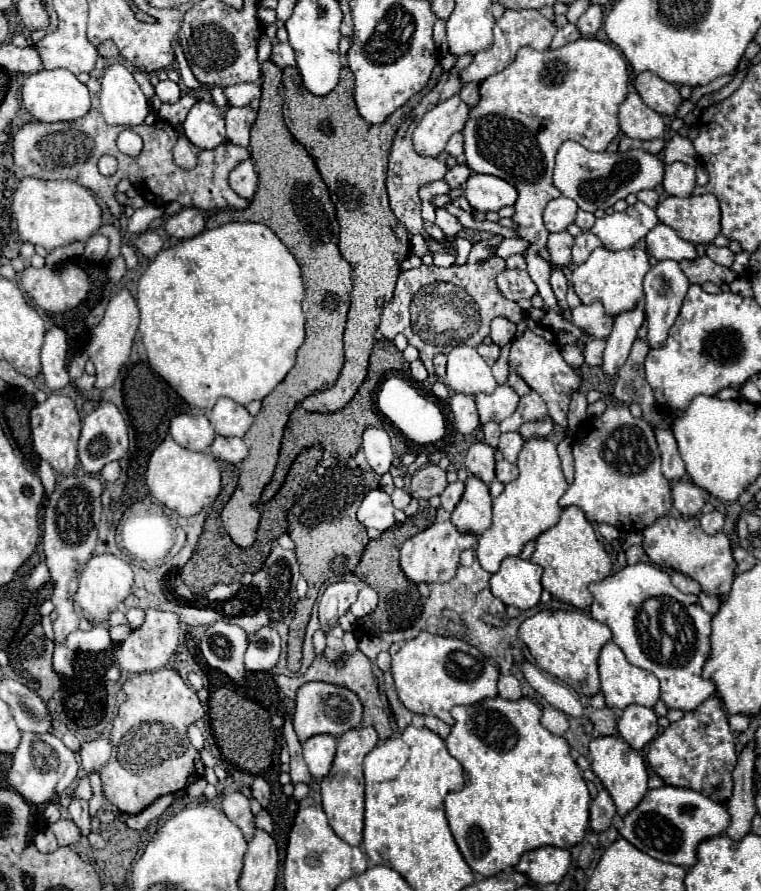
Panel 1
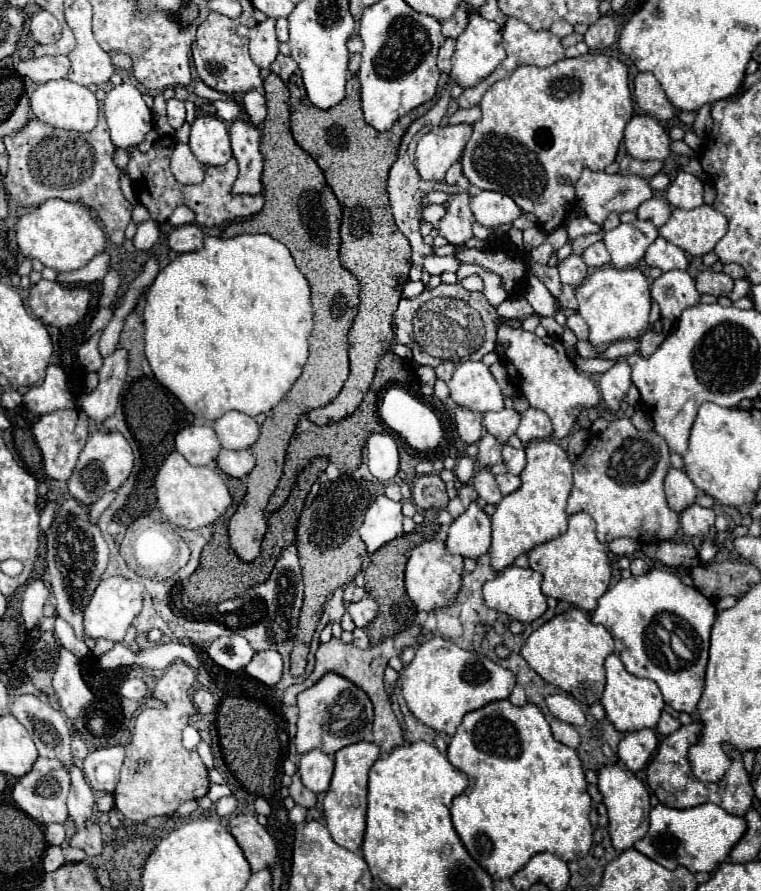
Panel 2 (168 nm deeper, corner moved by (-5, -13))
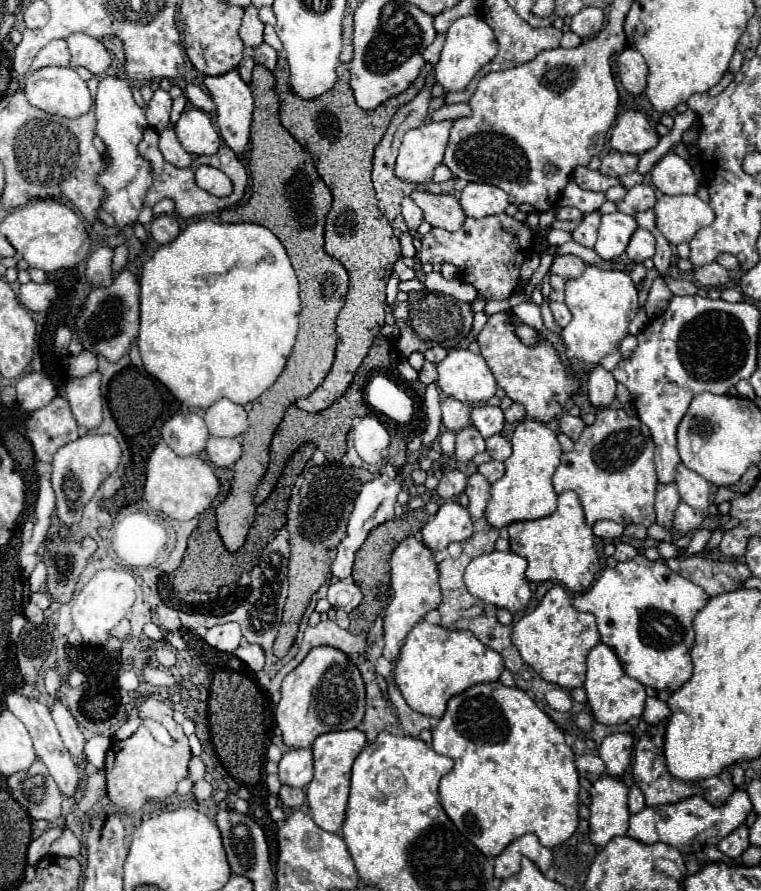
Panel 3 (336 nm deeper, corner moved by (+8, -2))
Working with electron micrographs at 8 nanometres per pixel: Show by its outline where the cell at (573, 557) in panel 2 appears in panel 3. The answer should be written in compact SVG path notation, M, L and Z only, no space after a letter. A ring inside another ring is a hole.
M563 492L559 496L557 510L551 516L515 522L507 530L511 536L511 550L529 562L525 574L529 582L553 580L569 588L573 594L581 594L595 580L591 568L599 568L599 558L593 546L593 532L585 524L583 508L575 492Z

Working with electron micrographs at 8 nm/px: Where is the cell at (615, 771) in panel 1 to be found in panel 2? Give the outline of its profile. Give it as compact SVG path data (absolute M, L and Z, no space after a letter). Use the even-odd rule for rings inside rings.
M616 763L610 767L604 767L598 771L598 789L604 797L604 805L608 809L608 833L612 847L622 853L626 849L632 849L636 841L640 841L646 835L648 829L648 815L650 815L650 795L640 779L636 779L634 773L630 773L624 765Z

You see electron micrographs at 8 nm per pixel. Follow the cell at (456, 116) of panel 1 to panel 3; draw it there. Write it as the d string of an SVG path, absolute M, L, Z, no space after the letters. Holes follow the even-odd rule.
M425 122L405 131L395 174L407 182L431 182L433 168L443 162L443 152L449 140L449 130L453 122Z

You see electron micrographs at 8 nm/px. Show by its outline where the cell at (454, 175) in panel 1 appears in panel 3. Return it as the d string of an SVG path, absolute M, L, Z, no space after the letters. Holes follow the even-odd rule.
M415 190L409 198L423 210L425 222L433 228L459 230L465 222L465 212L453 194L429 194Z

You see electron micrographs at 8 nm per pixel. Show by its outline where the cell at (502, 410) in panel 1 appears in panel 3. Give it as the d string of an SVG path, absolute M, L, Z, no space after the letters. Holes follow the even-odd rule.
M475 406L471 410L471 422L473 426L481 432L483 438L495 436L501 432L505 420L503 420L503 410L499 406Z

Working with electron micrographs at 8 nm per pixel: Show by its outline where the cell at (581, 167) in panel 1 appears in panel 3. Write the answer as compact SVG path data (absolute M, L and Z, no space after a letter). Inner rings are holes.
M577 166L573 172L573 180L579 188L593 192L607 192L611 186L621 186L617 176L605 176L599 170L591 170L587 166Z

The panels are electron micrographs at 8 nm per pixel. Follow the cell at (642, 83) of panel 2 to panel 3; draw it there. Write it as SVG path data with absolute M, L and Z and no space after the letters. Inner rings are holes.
M625 48L617 56L617 76L629 94L637 96L637 94L645 92L647 64L645 64L643 56L633 48Z

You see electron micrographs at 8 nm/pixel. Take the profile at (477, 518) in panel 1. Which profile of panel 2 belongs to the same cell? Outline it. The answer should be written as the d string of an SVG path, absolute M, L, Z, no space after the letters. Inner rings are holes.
M472 503L454 523L450 525L448 537L446 537L446 549L452 555L460 557L474 557L488 553L490 547L490 517Z

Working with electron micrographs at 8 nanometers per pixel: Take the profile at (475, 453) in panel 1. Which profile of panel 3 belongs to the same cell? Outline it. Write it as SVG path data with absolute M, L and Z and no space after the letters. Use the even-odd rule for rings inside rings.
M475 472L469 476L469 482L467 482L467 496L469 496L469 512L471 512L471 518L477 522L483 512L485 512L485 506L487 506L487 500L489 500L489 482L483 474Z

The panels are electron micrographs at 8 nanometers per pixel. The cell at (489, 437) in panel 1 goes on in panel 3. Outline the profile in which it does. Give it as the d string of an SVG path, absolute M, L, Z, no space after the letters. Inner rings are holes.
M467 426L457 432L457 446L455 446L455 456L461 462L469 462L477 452L485 450L485 440L477 432L477 428Z

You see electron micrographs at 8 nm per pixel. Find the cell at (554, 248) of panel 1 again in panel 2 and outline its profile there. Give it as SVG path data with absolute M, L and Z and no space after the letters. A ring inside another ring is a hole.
M570 255L564 263L558 265L558 269L560 269L560 281L574 287L578 287L588 275L588 267L578 255Z

